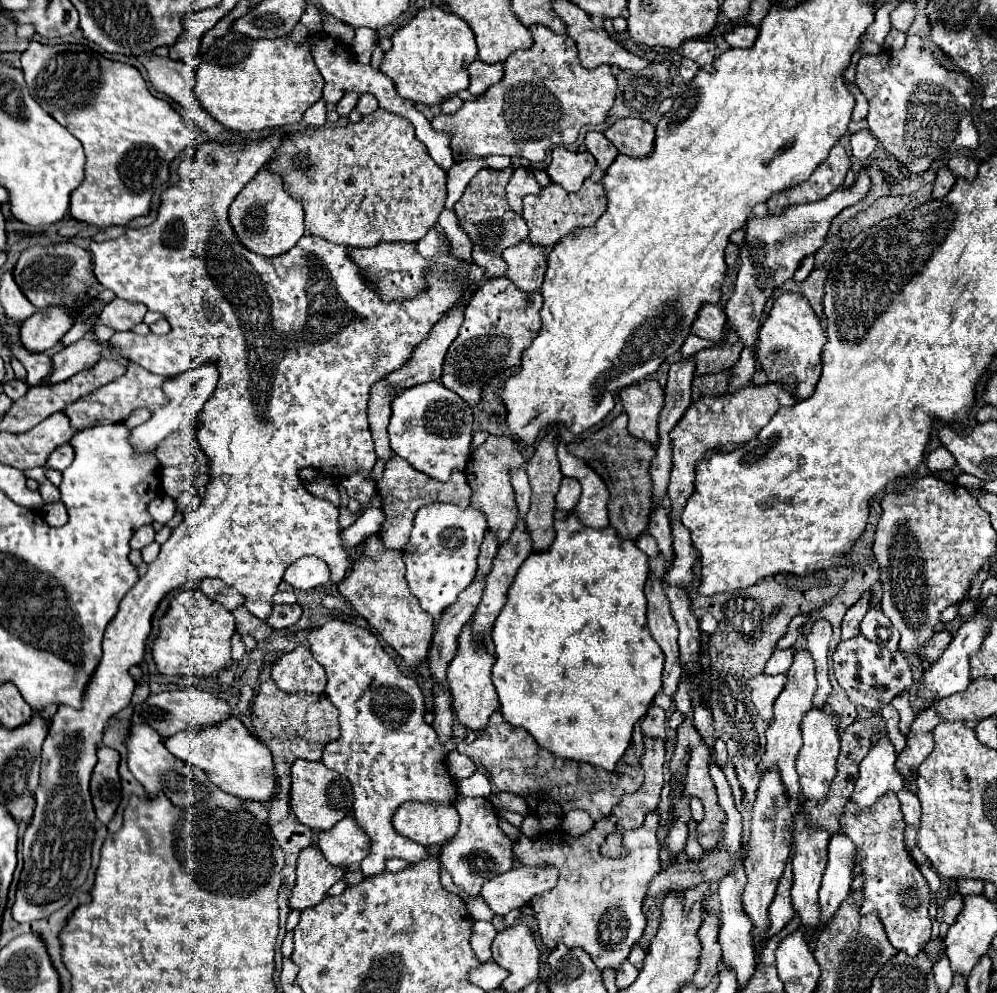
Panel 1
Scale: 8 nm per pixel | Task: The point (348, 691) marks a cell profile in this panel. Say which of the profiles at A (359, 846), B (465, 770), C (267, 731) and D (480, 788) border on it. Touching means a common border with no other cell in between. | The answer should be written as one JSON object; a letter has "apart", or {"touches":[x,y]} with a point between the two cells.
{"A":{"touches":[367,837]},"B":{"touches":[446,766]},"C":{"touches":[338,723]},"D":{"touches":[457,788]}}

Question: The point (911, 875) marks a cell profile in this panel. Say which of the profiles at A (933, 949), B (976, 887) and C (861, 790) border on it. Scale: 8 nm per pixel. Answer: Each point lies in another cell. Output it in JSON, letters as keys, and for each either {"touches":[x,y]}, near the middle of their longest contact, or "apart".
{"A":{"touches":[924,943]},"B":"apart","C":{"touches":[874,803]}}

